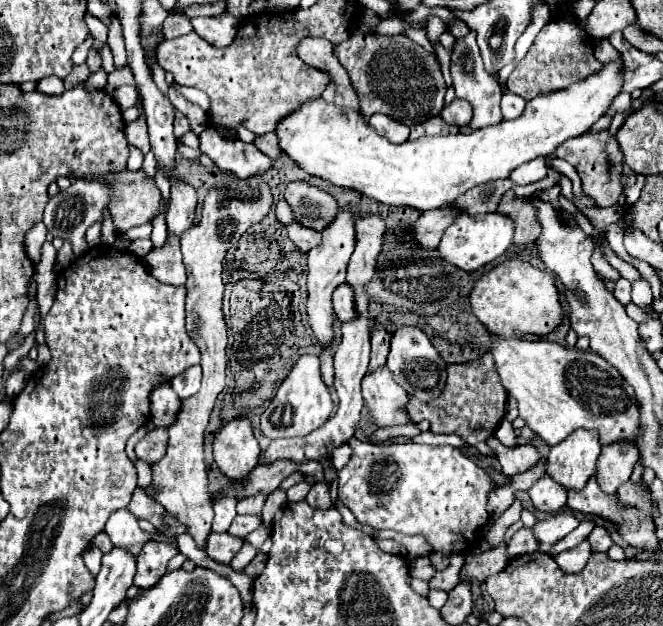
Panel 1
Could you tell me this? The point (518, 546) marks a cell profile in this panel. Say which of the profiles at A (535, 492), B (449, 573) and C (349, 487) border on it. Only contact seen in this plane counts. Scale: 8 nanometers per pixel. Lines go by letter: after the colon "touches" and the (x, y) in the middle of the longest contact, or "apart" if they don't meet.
A: apart
B: apart
C: apart

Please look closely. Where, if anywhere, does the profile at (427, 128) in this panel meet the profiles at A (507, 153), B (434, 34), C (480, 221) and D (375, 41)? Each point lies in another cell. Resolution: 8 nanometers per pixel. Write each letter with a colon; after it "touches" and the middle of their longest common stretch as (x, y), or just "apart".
A: touches (434, 135)
B: apart
C: apart
D: touches (424, 120)

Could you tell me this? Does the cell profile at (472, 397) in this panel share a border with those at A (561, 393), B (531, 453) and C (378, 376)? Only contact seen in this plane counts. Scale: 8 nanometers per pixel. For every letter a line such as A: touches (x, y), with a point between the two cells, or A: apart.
A: touches (498, 374)
B: touches (490, 446)
C: touches (405, 410)

